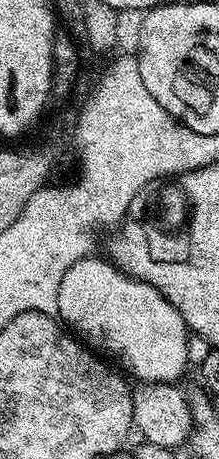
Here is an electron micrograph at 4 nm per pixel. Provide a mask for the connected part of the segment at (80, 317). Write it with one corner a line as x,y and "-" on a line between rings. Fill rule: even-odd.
107,258
92,259
74,262
62,274
62,286
58,286
59,319
77,337
93,340
88,341
93,345
100,344
101,353
117,356
137,376
137,381
150,384
179,381
184,368
189,367
186,342
190,333
182,314
154,286
127,276

